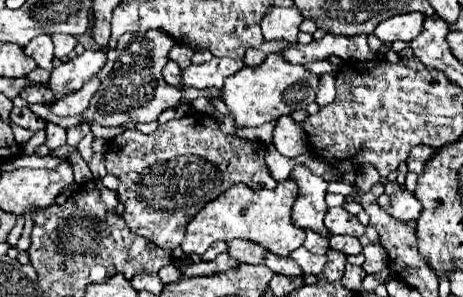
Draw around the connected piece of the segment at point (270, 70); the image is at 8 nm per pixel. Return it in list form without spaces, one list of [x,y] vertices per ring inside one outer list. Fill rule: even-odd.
[[[269,54],[259,66],[243,66],[239,72],[229,76],[221,88],[221,102],[231,112],[235,128],[261,126],[265,122],[275,122],[293,110],[307,108],[307,104],[315,102],[317,88],[319,76],[299,64],[285,62],[279,54]]]

